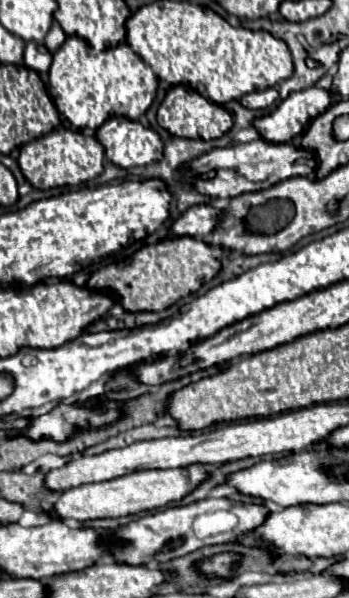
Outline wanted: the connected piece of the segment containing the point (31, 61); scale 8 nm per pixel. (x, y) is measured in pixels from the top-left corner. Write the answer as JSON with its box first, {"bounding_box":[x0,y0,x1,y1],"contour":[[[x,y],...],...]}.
{"bounding_box":[23,41,51,75],"contour":[[[29,41],[27,47],[25,47],[25,57],[23,57],[25,65],[41,75],[47,75],[49,71],[49,63],[51,63],[51,53],[43,47],[43,45],[37,45],[35,41]]]}

